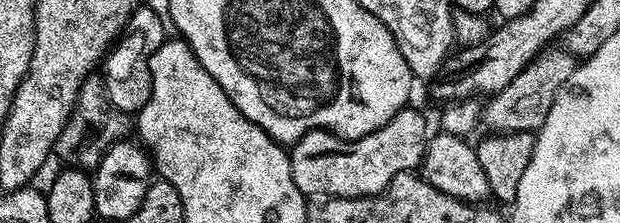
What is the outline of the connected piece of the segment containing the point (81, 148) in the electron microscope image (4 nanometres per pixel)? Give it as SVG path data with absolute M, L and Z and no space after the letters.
M95 73L80 85L78 102L74 104L74 111L64 129L60 129L60 137L54 142L53 154L57 155L60 163L67 168L90 173L98 166L104 153L108 153L110 146L125 140L129 131L131 134L131 116L112 105L112 101L106 96L105 78Z

